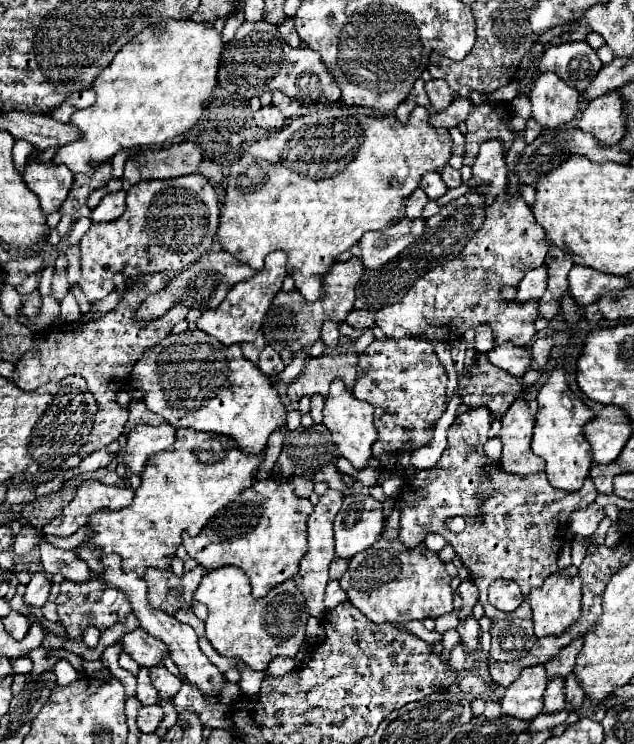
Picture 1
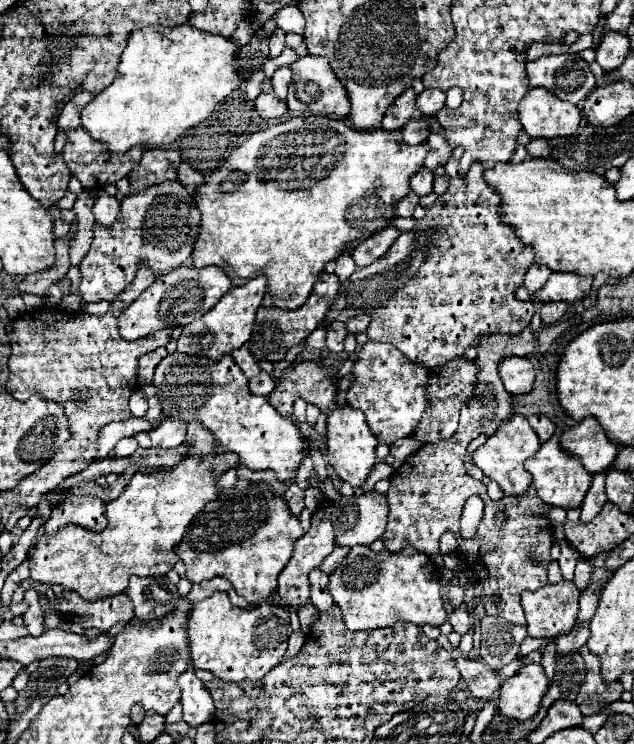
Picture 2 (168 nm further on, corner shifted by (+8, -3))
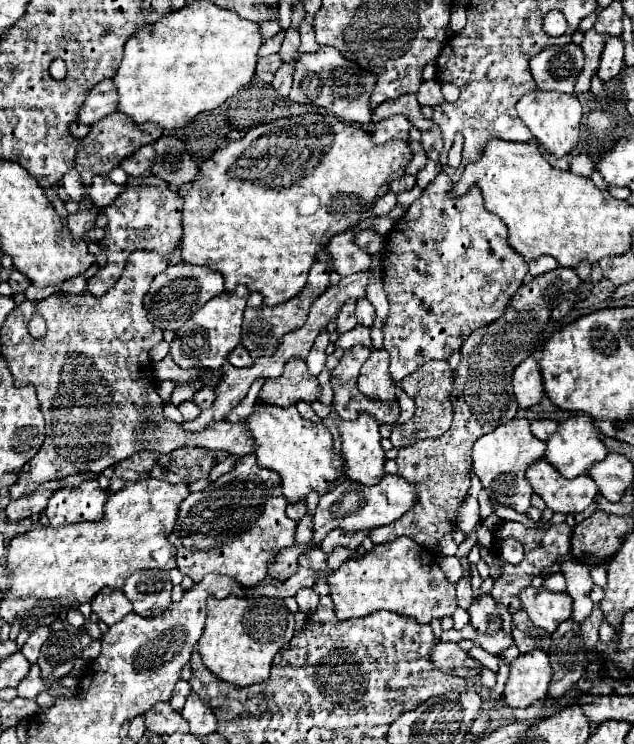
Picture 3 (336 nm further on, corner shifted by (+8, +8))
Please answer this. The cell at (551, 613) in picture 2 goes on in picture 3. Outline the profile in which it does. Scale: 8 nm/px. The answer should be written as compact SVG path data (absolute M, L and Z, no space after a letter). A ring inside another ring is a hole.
M530 585L520 591L520 601L532 623L548 633L554 633L556 627L572 615L572 597L568 597L566 591L554 593L544 587Z

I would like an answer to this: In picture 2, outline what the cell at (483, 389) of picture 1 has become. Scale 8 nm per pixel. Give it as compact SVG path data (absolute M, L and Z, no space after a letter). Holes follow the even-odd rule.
M464 358L450 360L442 364L440 368L432 368L428 372L428 388L426 388L426 398L428 398L428 412L424 412L424 420L414 428L412 436L422 442L422 444L436 444L438 440L450 438L456 428L458 428L458 414L464 402L472 400L472 390L474 390L474 380L476 380L476 364L466 362Z

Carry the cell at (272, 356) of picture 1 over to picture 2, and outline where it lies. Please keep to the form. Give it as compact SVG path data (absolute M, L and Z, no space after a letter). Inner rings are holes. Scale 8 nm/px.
M260 372L258 376L254 376L254 378L250 380L250 392L252 392L252 394L268 396L274 388L276 388L276 382L272 380L272 376L270 376L268 372Z

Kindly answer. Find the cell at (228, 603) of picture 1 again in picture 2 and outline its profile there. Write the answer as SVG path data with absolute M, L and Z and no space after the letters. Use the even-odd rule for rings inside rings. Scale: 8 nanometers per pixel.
M216 592L198 602L188 618L188 638L192 650L192 664L212 672L224 682L240 682L250 678L262 680L284 656L286 642L292 634L288 610L262 604L254 610L242 610L230 604L226 592Z

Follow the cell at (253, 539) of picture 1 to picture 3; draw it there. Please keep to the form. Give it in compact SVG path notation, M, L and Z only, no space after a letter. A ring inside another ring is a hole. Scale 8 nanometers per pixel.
M254 455L240 457L236 467L220 477L218 481L210 483L204 491L190 493L178 509L178 521L170 535L170 543L178 549L176 561L178 569L188 575L194 583L198 583L208 573L222 573L228 577L236 577L238 583L244 587L254 587L262 583L268 575L268 565L280 553L280 549L294 545L296 521L286 515L284 495L280 493L280 477L272 471L266 471L256 465Z

